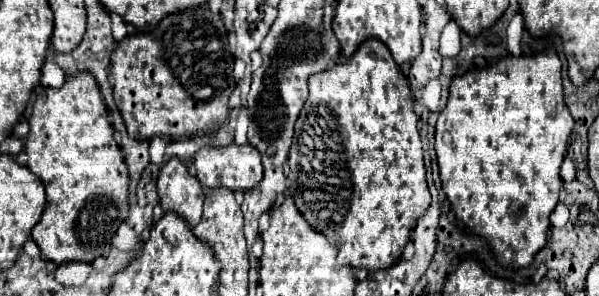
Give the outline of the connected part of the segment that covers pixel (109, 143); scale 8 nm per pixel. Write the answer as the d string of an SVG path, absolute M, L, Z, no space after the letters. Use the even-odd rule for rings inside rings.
M92 75L68 77L60 89L44 89L38 93L30 117L30 133L26 137L28 169L38 175L46 187L46 209L36 223L32 239L40 247L44 259L56 265L64 263L92 263L112 249L112 237L122 221L128 217L128 167L122 151L114 141L114 131L106 119L106 105Z

